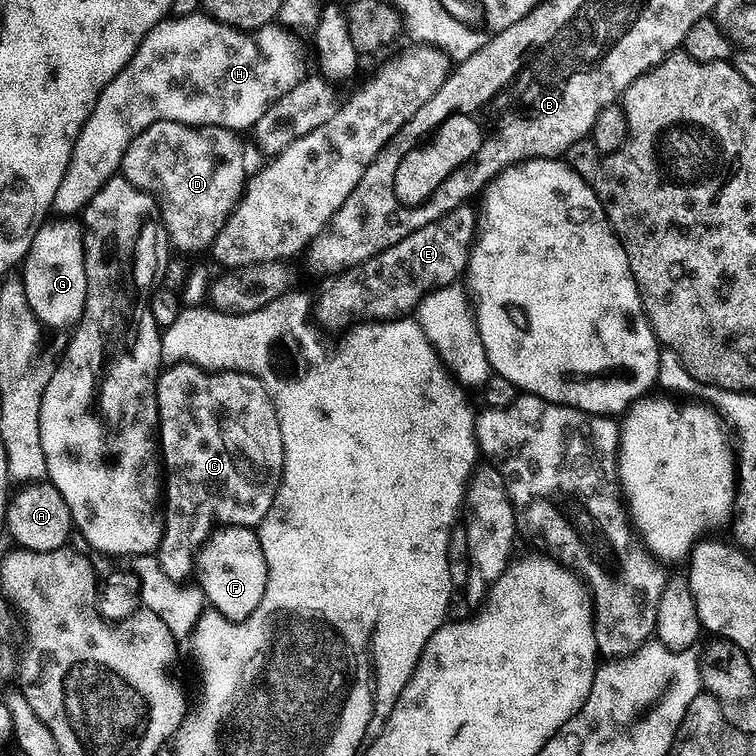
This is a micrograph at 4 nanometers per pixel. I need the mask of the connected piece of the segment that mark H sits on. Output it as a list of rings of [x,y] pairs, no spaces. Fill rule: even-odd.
[[[204,14],[186,18],[172,16],[154,25],[142,38],[130,62],[126,62],[123,70],[102,90],[94,110],[86,118],[74,142],[70,166],[62,182],[58,182],[58,190],[54,190],[51,211],[57,212],[57,217],[72,218],[77,215],[75,212],[82,211],[87,204],[91,205],[100,189],[120,172],[126,146],[154,122],[173,120],[197,126],[205,124],[233,130],[252,130],[258,118],[262,118],[267,108],[280,96],[290,91],[297,79],[296,48],[287,35],[289,33],[275,23],[247,34],[219,25]]]

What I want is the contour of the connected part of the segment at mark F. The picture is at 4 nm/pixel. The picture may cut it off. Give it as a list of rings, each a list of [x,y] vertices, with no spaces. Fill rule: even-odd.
[[[242,526],[217,527],[196,557],[195,571],[200,572],[198,587],[204,592],[205,601],[227,620],[245,620],[258,610],[262,594],[266,594],[268,571],[262,542],[253,529]]]

